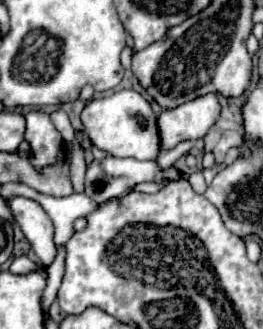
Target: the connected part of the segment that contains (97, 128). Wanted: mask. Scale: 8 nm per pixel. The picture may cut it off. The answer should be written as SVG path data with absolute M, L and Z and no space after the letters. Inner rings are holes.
M124 89L104 99L92 99L82 111L84 131L92 145L112 157L134 157L138 161L156 161L160 155L160 131L156 129L156 113L150 103L136 91Z

